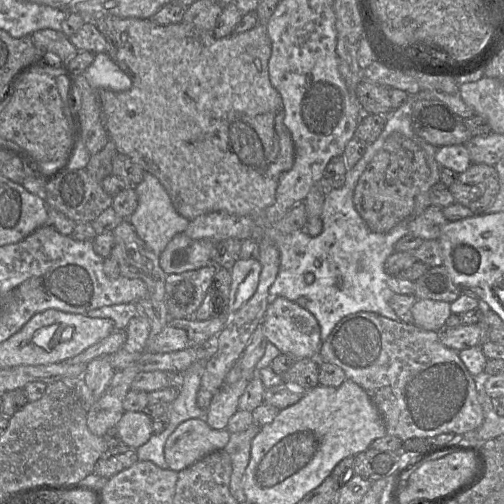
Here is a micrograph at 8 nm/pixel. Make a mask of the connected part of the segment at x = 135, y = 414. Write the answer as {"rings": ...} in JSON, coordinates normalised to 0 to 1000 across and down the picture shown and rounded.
{"rings":[[[248,815],[230,847],[242,879],[270,891],[306,861],[300,831],[288,815]]]}

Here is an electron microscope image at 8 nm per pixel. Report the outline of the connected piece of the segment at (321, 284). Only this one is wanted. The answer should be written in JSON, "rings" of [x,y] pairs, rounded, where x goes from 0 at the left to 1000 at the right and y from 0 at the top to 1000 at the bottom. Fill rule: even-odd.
{"rings":[[[837,179],[827,187],[812,187],[812,196],[802,208],[764,228],[762,258],[742,284],[728,290],[714,319],[681,347],[681,371],[659,375],[645,387],[639,423],[633,429],[641,456],[631,468],[615,468],[597,456],[562,464],[544,448],[516,444],[516,472],[544,482],[556,506],[554,538],[532,575],[534,597],[548,589],[563,589],[587,599],[591,591],[605,589],[605,611],[629,633],[639,677],[649,673],[681,631],[708,619],[740,619],[776,635],[794,635],[772,605],[782,579],[768,565],[774,546],[764,538],[764,520],[784,498],[784,484],[812,464],[813,435],[790,444],[772,460],[740,460],[708,421],[700,403],[700,383],[714,349],[778,264],[796,264],[829,290],[831,278],[841,278],[817,254],[817,218],[827,200],[855,196],[859,188]],[[609,542],[625,548],[623,560],[615,565],[605,562]]]}

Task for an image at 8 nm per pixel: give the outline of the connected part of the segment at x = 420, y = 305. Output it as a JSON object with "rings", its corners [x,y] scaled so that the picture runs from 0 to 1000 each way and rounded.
{"rings":[[[827,593],[817,607],[819,643],[847,657],[875,657],[893,629],[893,601],[853,593]]]}

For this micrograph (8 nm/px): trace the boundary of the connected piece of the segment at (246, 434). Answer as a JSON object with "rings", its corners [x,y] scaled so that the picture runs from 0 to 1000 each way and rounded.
{"rings":[[[500,841],[492,851],[458,859],[444,893],[454,901],[460,917],[456,974],[464,988],[482,998],[490,992],[482,972],[482,946],[496,913],[498,879],[518,847]]]}

